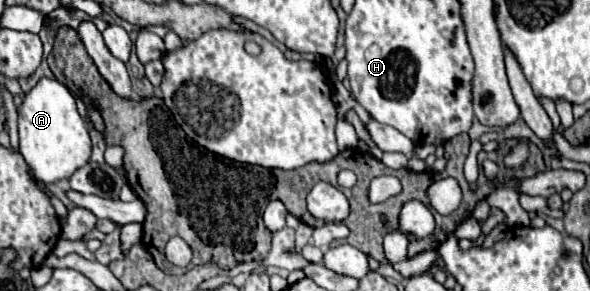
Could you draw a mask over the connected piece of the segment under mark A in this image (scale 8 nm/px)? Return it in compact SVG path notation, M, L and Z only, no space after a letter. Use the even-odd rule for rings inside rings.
M42 78L26 96L18 110L18 132L20 132L20 154L24 156L34 178L52 184L68 180L78 168L90 160L92 142L88 136L86 122L76 110L76 102L68 88L52 78Z

